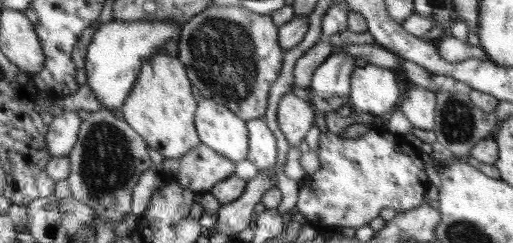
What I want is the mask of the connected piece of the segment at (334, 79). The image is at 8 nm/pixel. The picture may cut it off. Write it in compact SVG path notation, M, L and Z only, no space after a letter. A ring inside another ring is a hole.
M331 53L314 70L310 82L310 89L324 99L330 97L350 95L350 78L356 69L356 57L344 53Z

